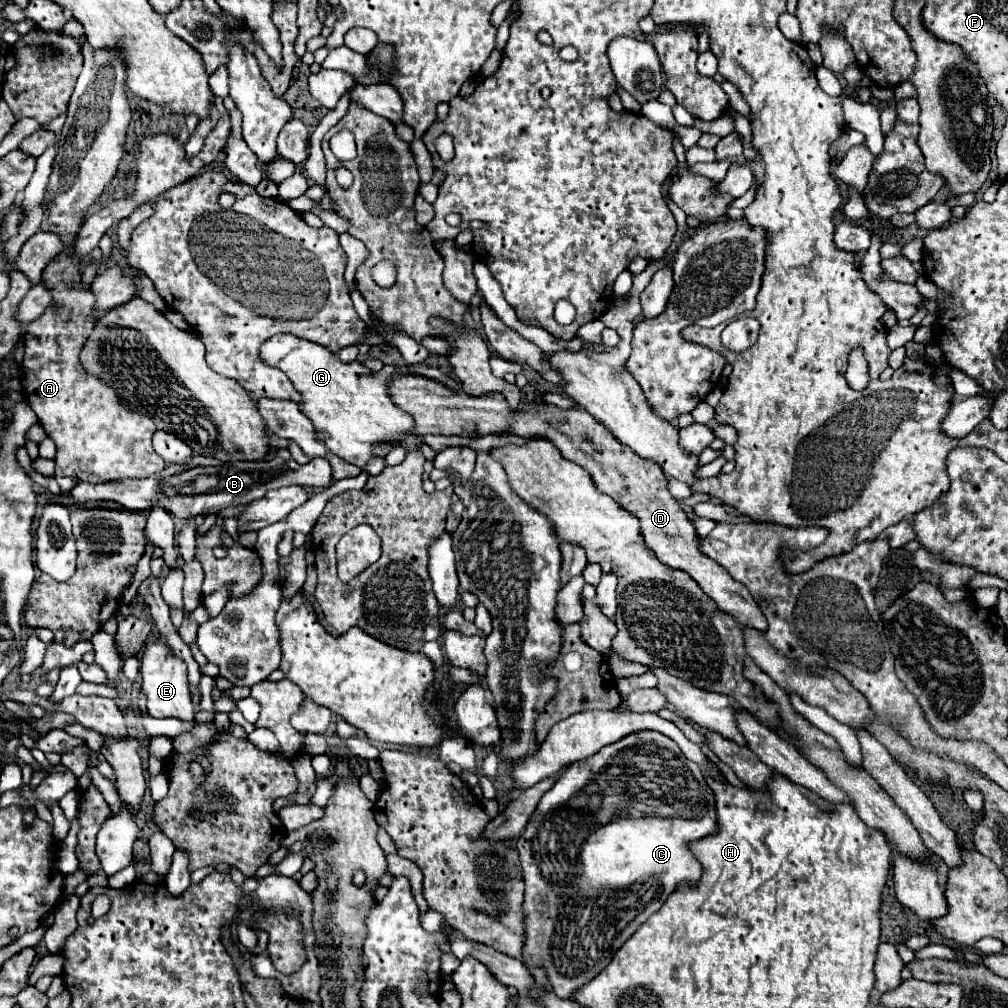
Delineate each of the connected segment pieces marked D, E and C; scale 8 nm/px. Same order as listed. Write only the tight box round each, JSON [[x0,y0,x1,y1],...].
[[390,375,768,629],[140,639,196,727],[516,731,716,999]]

